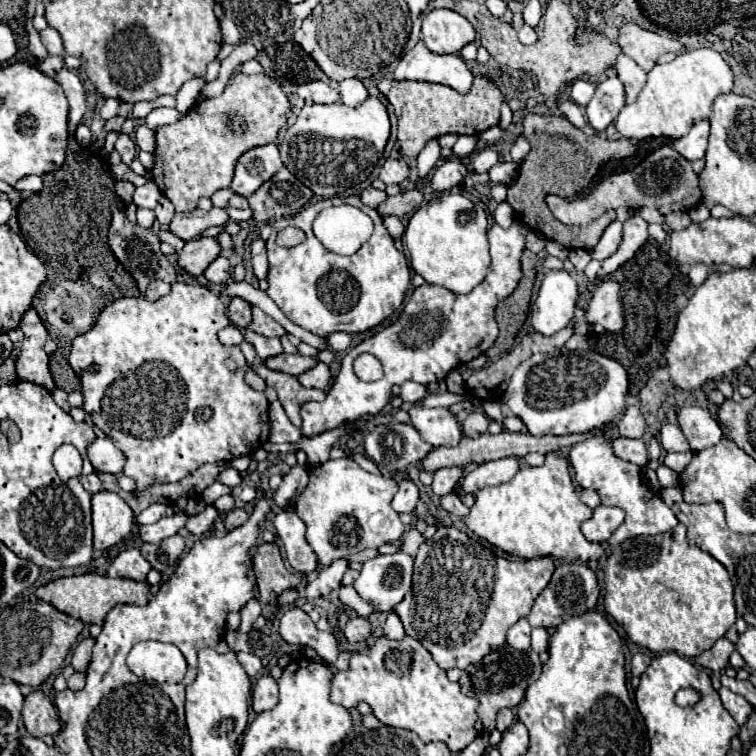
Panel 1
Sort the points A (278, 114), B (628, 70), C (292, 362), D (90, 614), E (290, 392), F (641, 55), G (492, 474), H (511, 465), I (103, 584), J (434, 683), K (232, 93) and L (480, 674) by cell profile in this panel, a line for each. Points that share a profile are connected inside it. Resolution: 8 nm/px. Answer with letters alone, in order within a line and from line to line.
A K
B
C
D I
E
F
G H
J
L

